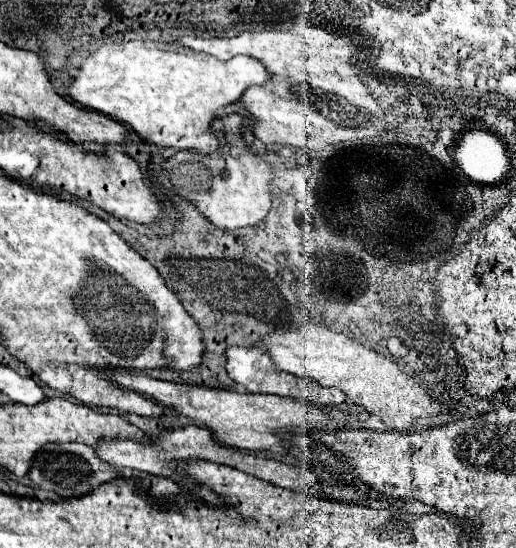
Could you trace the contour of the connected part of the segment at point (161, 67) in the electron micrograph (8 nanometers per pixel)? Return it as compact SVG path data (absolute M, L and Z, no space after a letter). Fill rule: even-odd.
M127 41L103 45L85 59L79 77L67 87L67 95L87 109L129 125L149 143L215 153L221 147L221 135L211 131L217 109L237 103L247 87L269 81L271 75L259 59L239 55L229 61L219 61L213 55L191 51L183 45Z

